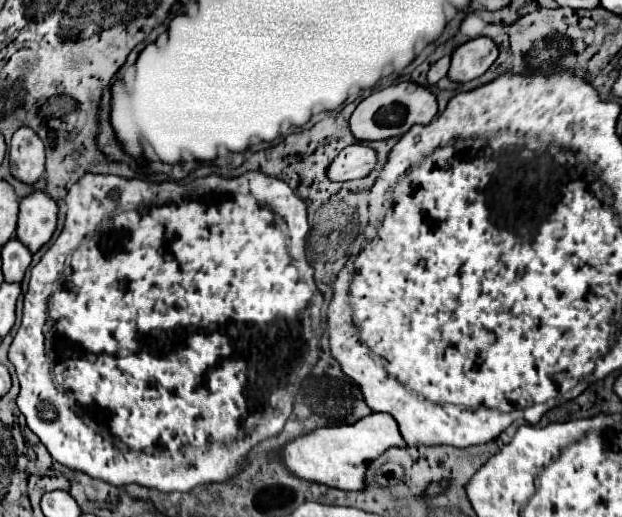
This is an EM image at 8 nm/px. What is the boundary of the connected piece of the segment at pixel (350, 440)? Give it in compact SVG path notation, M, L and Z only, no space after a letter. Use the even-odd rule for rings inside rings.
M373 413L371 417L363 417L353 425L323 427L303 437L297 437L291 443L287 443L281 453L287 469L297 477L325 483L329 487L337 487L343 491L363 491L369 463L379 455L383 455L389 447L405 449L407 443L393 415Z

